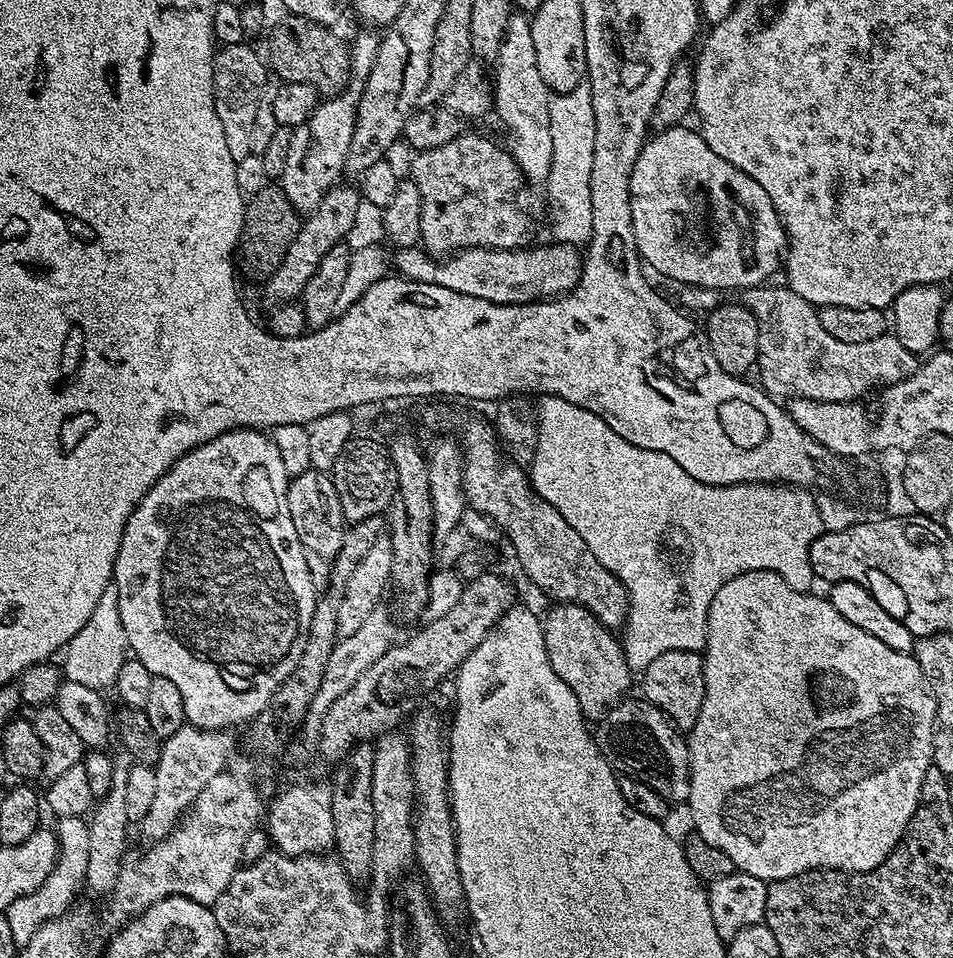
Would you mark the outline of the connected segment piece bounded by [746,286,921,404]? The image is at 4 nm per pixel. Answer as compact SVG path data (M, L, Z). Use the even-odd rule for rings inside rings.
M761 286L747 293L747 307L758 324L759 383L773 398L808 398L818 402L859 401L871 388L900 384L920 368L917 353L906 350L895 334L866 342L842 342L826 334L817 305L806 302L787 286ZM772 312L772 320L768 320Z

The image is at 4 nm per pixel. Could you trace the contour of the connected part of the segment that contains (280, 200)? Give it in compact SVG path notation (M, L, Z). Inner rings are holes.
M273 185L260 189L245 203L245 238L242 244L244 252L244 270L259 284L265 283L282 264L288 248L296 238L302 223L301 215L290 206L283 189Z

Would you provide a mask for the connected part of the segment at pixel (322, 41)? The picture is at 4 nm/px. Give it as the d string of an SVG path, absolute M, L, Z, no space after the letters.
M288 14L284 20L271 29L272 37L268 40L267 59L273 73L281 76L284 84L308 83L322 86L324 83L347 85L350 79L350 48L340 36L335 36L335 31L329 30L323 24L315 24L313 20L307 20L305 16L293 16Z

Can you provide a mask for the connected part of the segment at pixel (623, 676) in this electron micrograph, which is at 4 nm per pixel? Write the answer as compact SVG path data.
M560 602L557 605L542 620L550 666L554 666L558 678L562 678L562 682L574 690L585 717L603 718L609 709L629 695L628 687L634 679L621 641L612 637L615 635L605 627L591 607L580 602Z

